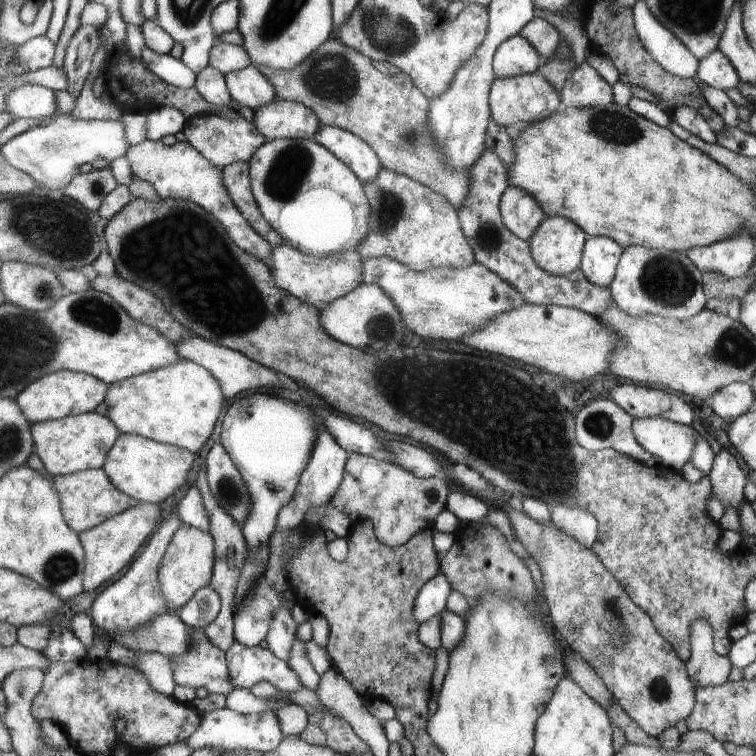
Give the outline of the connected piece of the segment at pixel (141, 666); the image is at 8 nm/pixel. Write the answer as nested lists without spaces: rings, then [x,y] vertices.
[[[160,653],[140,654],[130,660],[128,667],[142,672],[146,676],[148,684],[164,696],[171,696],[173,692],[179,690],[174,680],[174,674],[172,674],[172,660],[166,655]]]

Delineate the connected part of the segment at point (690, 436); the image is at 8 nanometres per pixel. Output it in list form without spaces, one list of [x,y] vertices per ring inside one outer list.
[[[662,416],[634,418],[632,430],[644,450],[658,456],[665,467],[680,471],[695,454],[700,427],[684,426]]]

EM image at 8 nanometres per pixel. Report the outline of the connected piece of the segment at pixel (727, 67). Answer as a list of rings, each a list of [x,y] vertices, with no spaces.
[[[718,49],[699,61],[695,79],[704,85],[724,91],[738,89],[742,82],[735,65]]]

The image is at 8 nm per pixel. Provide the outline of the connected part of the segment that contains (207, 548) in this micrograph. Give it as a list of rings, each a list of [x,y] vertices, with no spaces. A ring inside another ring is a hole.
[[[182,524],[167,547],[162,564],[158,566],[160,592],[170,610],[176,612],[196,594],[196,590],[209,586],[215,570],[215,560],[215,537],[210,532],[204,532],[202,528]]]

